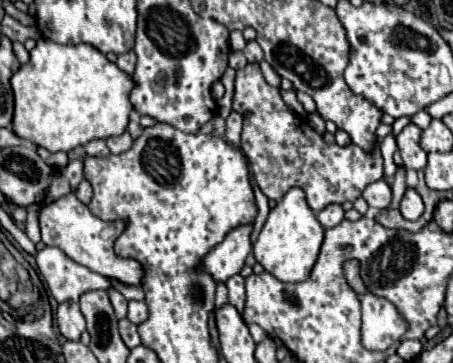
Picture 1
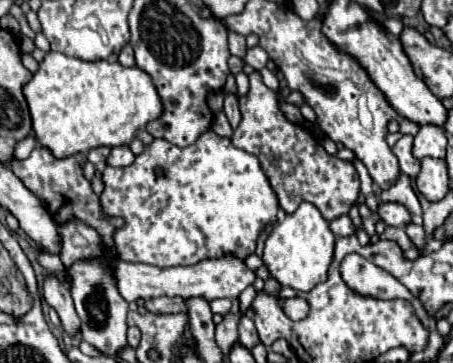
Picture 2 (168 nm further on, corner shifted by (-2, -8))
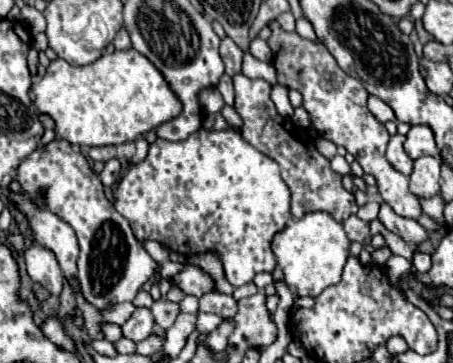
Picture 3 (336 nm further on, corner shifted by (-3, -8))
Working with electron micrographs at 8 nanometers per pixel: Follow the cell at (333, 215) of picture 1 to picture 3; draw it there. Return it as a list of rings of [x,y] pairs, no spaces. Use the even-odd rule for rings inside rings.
[[[350,216],[344,222],[344,230],[346,230],[346,234],[348,234],[348,238],[352,242],[360,242],[362,244],[368,238],[368,234],[370,234],[370,224],[364,222],[364,220],[360,220],[358,216]]]

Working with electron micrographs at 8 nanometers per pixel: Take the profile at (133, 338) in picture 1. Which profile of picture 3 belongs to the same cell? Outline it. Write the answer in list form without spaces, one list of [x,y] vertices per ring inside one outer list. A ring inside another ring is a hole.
[[[136,308],[134,314],[130,316],[130,320],[122,326],[122,332],[124,332],[124,338],[128,338],[132,342],[140,342],[150,336],[152,326],[154,326],[152,312],[148,308]]]

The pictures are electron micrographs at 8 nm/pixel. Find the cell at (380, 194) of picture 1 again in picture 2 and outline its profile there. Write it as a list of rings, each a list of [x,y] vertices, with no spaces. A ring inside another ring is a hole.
[[[379,202],[377,214],[389,226],[405,226],[405,224],[411,222],[411,216],[409,216],[407,208],[397,204],[397,202]]]

